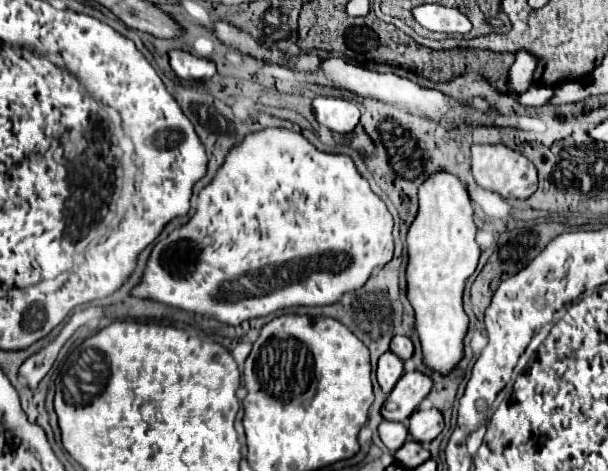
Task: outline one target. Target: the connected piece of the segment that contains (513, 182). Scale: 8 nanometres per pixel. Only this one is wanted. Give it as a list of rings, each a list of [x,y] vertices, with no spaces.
[[[474,143],[472,145],[472,175],[480,187],[498,193],[504,199],[528,199],[538,187],[536,167],[522,153],[502,143],[496,143],[496,145]]]

